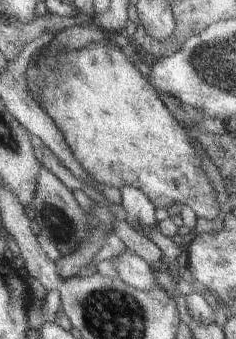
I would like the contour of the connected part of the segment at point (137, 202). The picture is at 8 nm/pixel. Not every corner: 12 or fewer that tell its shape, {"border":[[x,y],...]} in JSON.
{"border":[[121,188],[125,221],[153,227],[155,206],[138,188]]}

